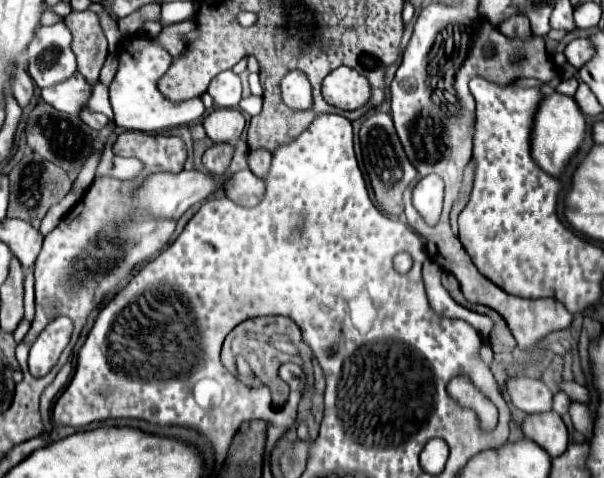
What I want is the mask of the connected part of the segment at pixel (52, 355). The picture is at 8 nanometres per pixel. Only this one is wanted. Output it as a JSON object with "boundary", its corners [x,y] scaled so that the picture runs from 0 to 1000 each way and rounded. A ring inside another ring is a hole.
{"boundary":[[[106,661],[93,665],[76,682],[76,690],[63,703],[63,711],[50,732],[46,762],[50,762],[53,787],[66,791],[83,778],[83,770],[96,757],[103,732],[113,724],[119,690],[123,690],[119,669]]]}

